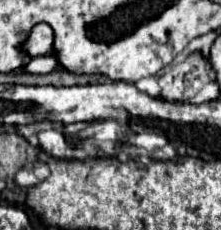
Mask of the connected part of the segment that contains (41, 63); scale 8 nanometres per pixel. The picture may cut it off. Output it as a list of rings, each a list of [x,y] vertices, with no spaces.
[[[36,56],[30,60],[30,64],[26,68],[18,68],[18,72],[30,72],[30,74],[50,74],[58,70],[58,62],[54,60],[54,56]]]

